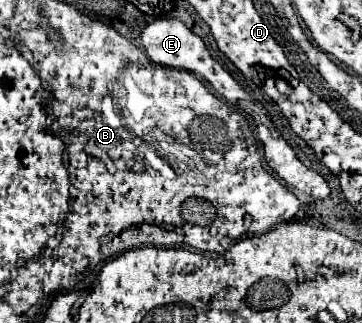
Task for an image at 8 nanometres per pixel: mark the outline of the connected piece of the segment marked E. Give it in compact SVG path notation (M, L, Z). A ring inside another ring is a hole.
M159 16L151 22L145 24L145 28L141 30L141 42L143 42L143 48L149 56L151 62L155 64L161 64L161 66L171 66L171 68L181 68L181 70L187 70L191 74L197 74L201 76L203 80L207 80L213 90L223 96L229 104L233 106L239 106L239 100L245 100L249 94L233 80L233 76L221 66L217 64L209 50L205 48L203 40L199 36L195 36L181 20L173 20L173 18L167 18L167 16ZM243 96L243 98L241 98Z

